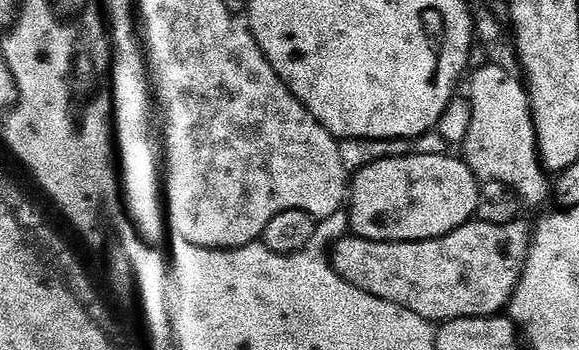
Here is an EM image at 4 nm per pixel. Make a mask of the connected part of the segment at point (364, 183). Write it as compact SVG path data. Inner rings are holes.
M455 154L387 157L354 173L349 184L349 228L373 242L439 240L462 224L472 223L479 210L480 187L475 171Z

